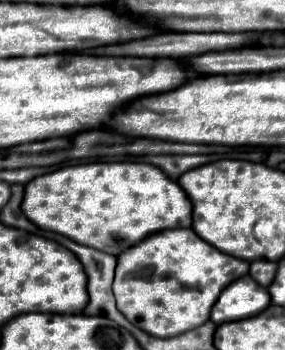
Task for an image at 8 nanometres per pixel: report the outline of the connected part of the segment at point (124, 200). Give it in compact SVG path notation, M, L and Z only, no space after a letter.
M135 161L69 165L45 173L41 177L35 177L25 185L25 199L21 209L25 217L33 221L37 227L61 233L73 239L75 243L89 245L93 249L99 249L115 257L153 233L165 229L177 229L177 227L191 227L193 223L191 221L193 205L185 195L185 191L175 181L169 181L169 177L165 177L165 173L161 173L161 169L157 169L155 165L135 163Z

